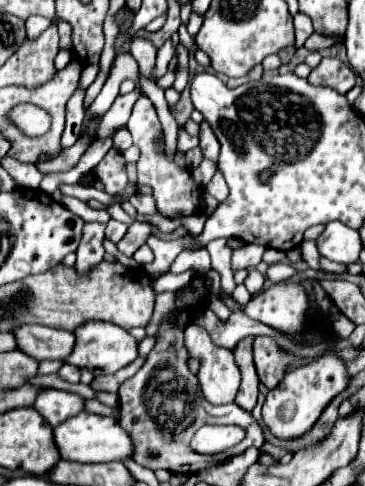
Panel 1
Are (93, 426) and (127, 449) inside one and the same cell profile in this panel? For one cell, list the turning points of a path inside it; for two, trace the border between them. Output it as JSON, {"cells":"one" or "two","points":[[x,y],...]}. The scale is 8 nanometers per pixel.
{"cells":"one","points":[[110,438]]}

